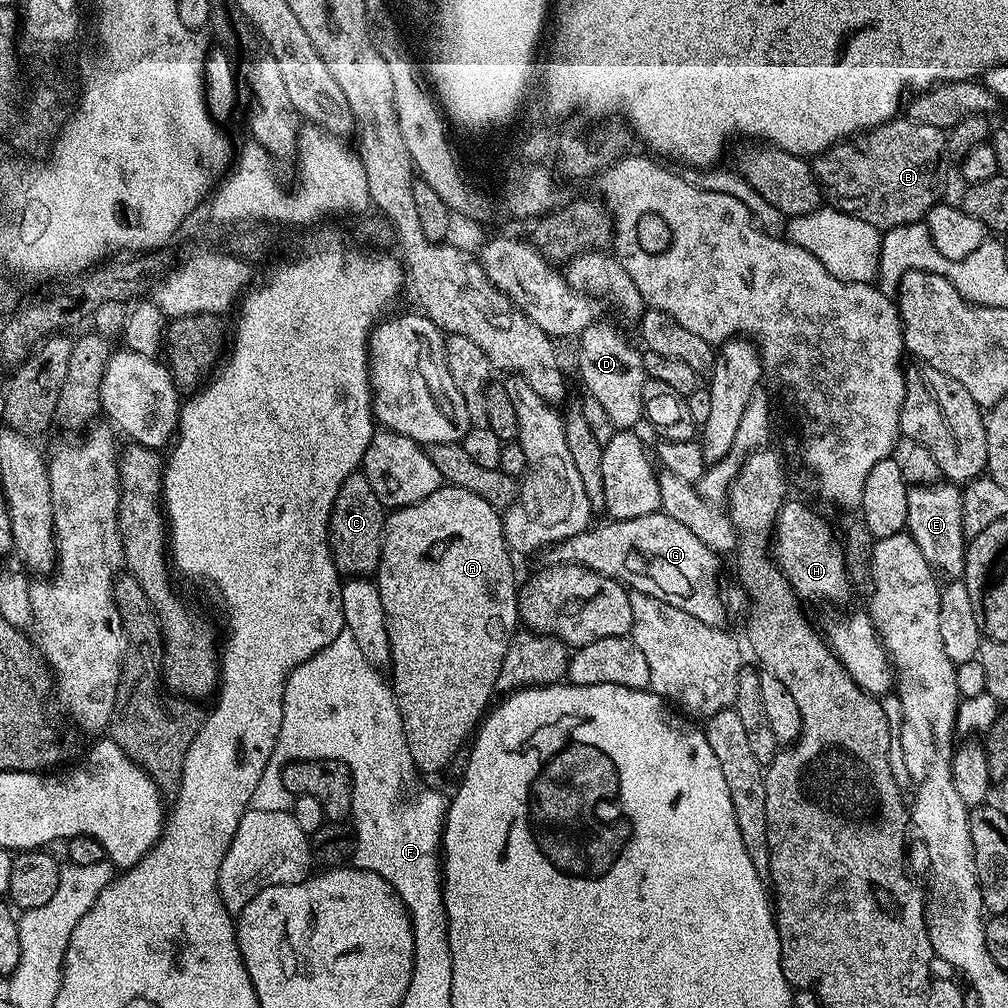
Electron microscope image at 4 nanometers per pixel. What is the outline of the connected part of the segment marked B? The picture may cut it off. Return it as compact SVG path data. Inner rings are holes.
M893 118L820 153L811 161L812 173L831 207L887 230L919 224L935 204L941 203L940 171L947 150L948 142L941 129Z

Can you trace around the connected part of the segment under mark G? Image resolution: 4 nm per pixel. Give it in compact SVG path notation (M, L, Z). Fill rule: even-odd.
M663 510L651 512L642 518L629 520L609 519L601 528L589 526L579 532L573 540L564 540L547 549L547 563L552 566L577 564L580 568L589 568L591 572L602 574L611 580L618 580L625 586L631 586L642 594L650 594L654 598L662 598L670 602L670 606L678 606L678 610L686 610L686 614L694 614L698 622L706 622L715 628L721 627L724 620L724 600L716 589L716 571L720 568L721 557L708 549L686 526L674 522Z

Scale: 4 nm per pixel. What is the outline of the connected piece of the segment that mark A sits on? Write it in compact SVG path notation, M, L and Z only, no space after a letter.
M442 486L422 502L387 513L374 583L382 598L392 655L390 687L402 714L406 746L410 746L417 773L442 771L459 754L460 747L469 743L493 703L492 695L497 695L498 674L520 618L512 559L513 553L504 541L501 513L470 490Z

